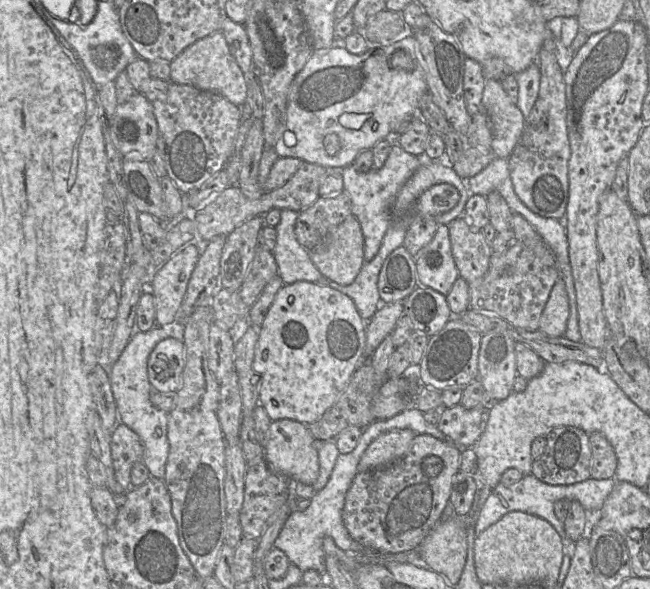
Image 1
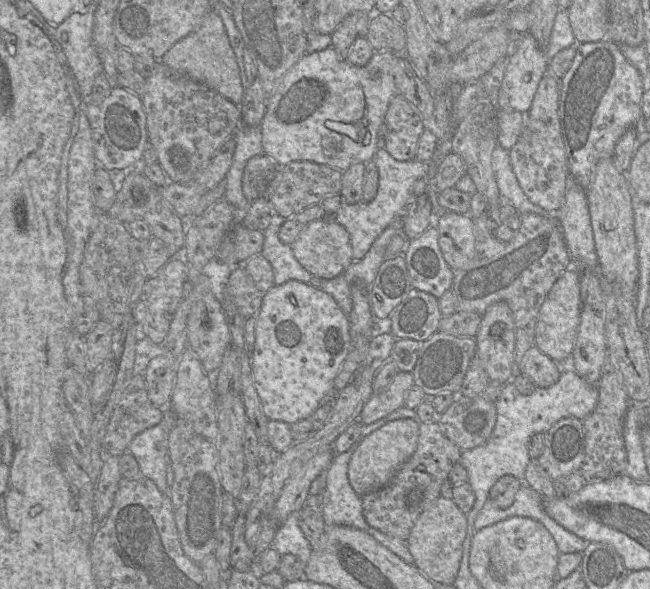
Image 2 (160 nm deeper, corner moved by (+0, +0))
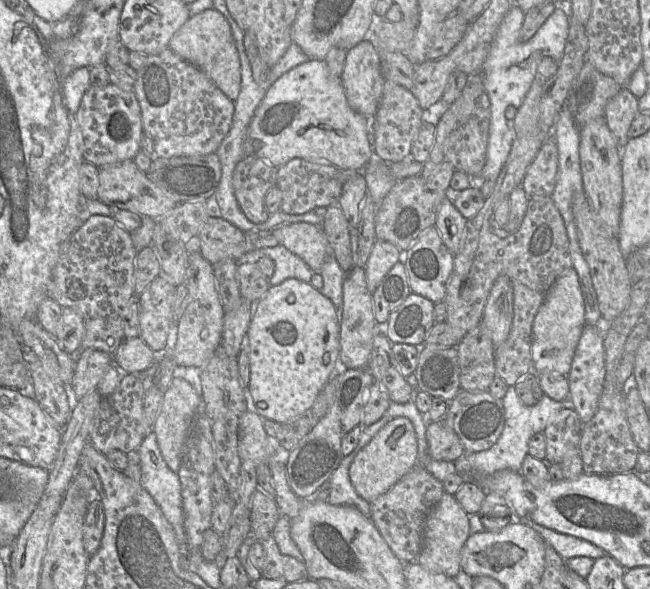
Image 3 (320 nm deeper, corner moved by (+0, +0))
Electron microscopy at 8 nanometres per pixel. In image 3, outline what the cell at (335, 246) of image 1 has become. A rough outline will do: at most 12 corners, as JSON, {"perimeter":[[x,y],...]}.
{"perimeter":[[299,222],[274,230],[279,244],[320,272],[332,255],[323,228]]}

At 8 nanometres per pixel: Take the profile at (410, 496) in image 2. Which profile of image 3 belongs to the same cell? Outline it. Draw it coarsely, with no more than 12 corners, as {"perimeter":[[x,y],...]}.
{"perimeter":[[446,418],[428,421],[428,455],[454,462],[466,452]]}

